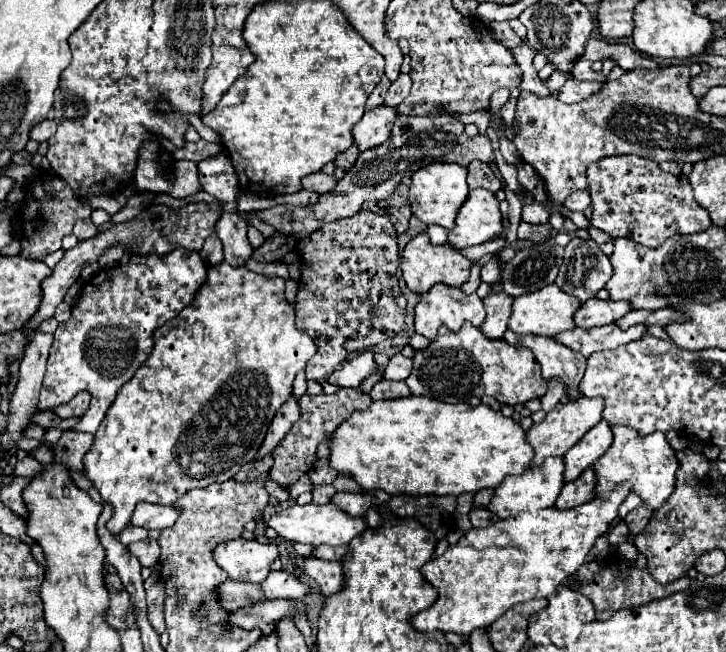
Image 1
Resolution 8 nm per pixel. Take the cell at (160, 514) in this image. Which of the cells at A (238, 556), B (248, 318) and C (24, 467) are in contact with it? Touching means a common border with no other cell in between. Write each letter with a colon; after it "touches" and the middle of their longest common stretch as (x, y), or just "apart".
A: apart
B: touches (151, 503)
C: apart

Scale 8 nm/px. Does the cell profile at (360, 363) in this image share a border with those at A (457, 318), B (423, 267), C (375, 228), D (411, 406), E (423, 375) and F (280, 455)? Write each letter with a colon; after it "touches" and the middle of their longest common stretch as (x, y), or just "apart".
A: apart
B: apart
C: touches (335, 370)
D: apart
E: apart
F: touches (350, 387)

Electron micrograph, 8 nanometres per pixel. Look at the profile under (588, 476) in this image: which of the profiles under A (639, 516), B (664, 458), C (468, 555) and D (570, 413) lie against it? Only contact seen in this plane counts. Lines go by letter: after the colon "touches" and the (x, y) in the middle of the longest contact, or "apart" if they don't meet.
A: apart
B: touches (596, 479)
C: touches (575, 506)
D: apart

